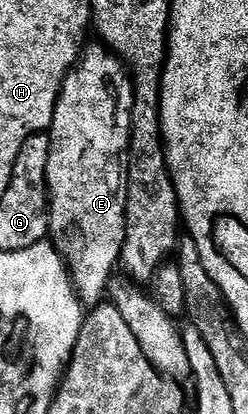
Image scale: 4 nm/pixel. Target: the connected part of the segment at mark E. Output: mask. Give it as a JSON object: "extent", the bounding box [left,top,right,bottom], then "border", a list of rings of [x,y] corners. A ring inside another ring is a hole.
{"extent":[45,43,135,307],"border":[[[94,43],[82,50],[81,56],[75,62],[59,92],[59,98],[55,104],[53,123],[49,130],[51,146],[49,147],[49,167],[47,168],[47,184],[45,186],[49,198],[49,240],[55,246],[55,250],[63,256],[63,262],[67,264],[67,270],[71,273],[71,280],[75,282],[75,291],[79,294],[84,306],[94,307],[108,296],[114,271],[120,264],[123,256],[123,244],[127,238],[127,187],[125,184],[125,162],[131,148],[131,112],[135,106],[135,87],[124,62],[116,57],[106,45]]]}

